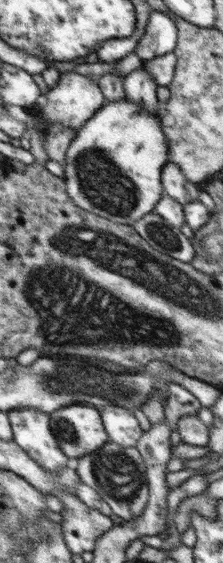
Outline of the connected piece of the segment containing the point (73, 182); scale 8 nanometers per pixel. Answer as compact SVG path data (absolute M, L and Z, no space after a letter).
M126 97L120 102L106 102L77 131L67 150L64 168L68 195L90 213L133 226L150 214L163 196L162 171L170 160L157 112L145 111Z

